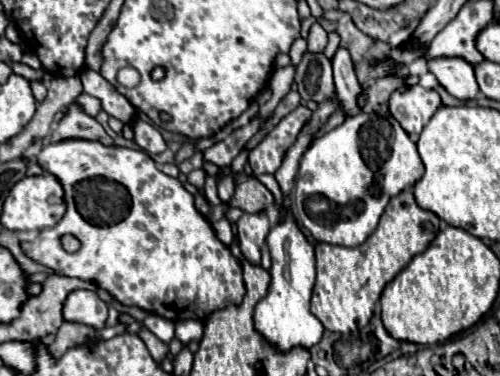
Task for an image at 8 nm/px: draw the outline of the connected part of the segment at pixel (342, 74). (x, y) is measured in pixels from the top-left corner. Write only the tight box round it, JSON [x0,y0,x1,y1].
[333,48,361,118]

